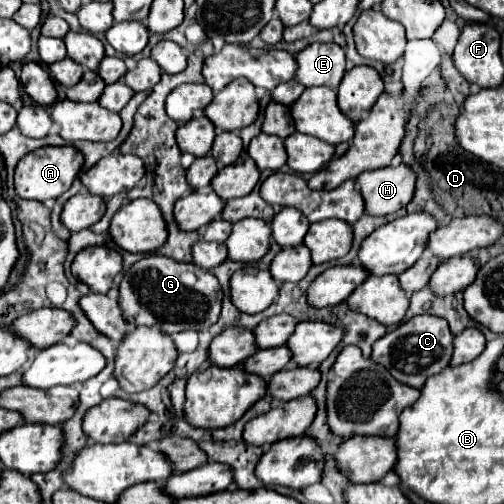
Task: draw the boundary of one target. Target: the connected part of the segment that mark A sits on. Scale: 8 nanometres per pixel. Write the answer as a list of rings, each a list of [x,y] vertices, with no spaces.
[[[42,146],[42,148],[26,154],[18,162],[16,174],[14,174],[16,192],[22,198],[40,200],[40,202],[58,198],[72,186],[72,182],[76,180],[76,176],[82,170],[82,164],[84,164],[84,154],[76,146]]]

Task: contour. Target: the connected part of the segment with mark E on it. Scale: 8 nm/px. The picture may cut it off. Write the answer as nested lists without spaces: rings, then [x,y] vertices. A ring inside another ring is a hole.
[[[314,42],[296,54],[296,80],[304,86],[338,88],[346,72],[346,54],[334,42]]]

